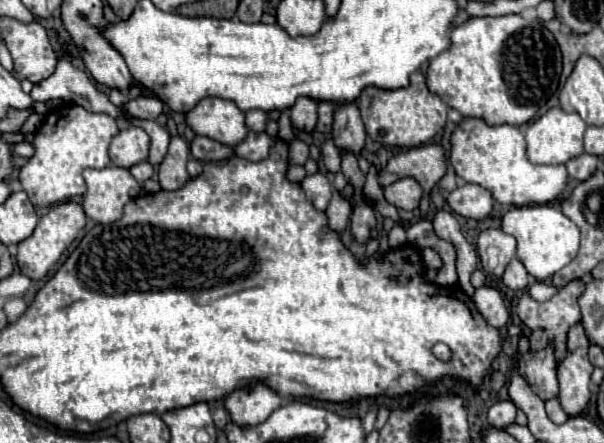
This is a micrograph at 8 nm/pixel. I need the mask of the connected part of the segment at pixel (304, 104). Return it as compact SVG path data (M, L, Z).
M308 96L298 98L290 108L290 118L294 128L312 132L316 126L316 108L318 108L318 102L314 98L308 98Z

